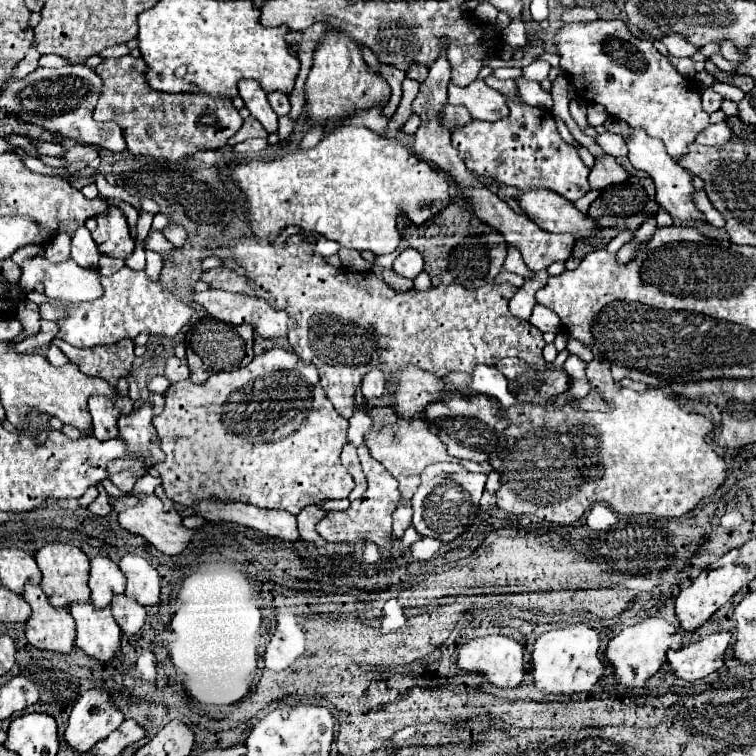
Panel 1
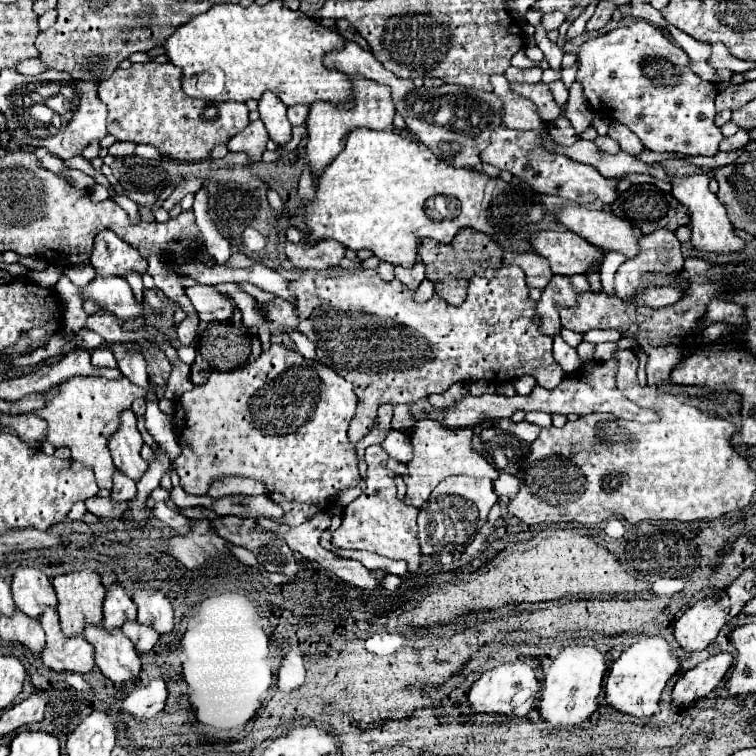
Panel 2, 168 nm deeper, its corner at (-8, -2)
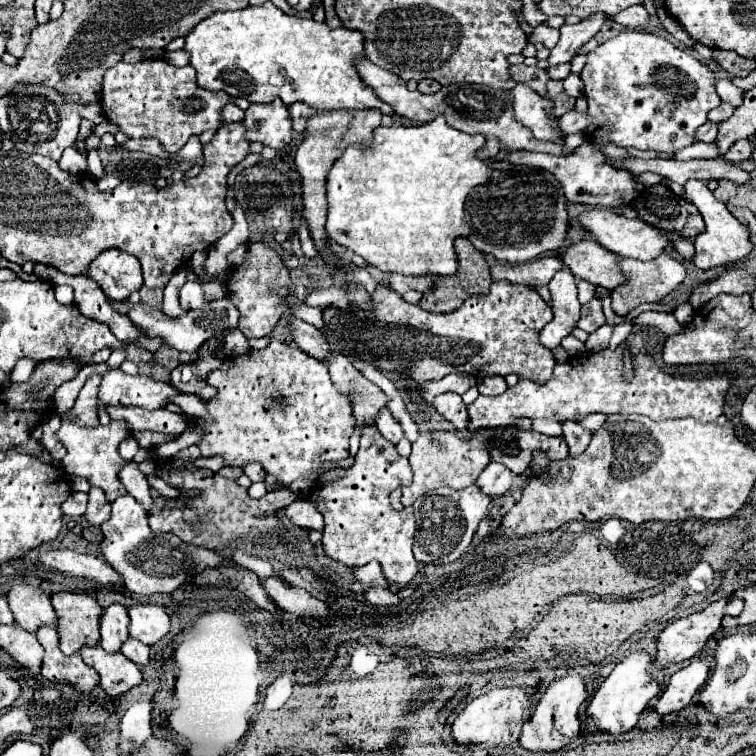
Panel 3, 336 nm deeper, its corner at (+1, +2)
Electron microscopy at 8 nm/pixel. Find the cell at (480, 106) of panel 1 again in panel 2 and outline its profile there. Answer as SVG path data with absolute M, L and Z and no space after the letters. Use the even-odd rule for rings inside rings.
M492 75L490 83L494 87L494 95L502 99L502 123L510 129L532 129L532 131L542 131L546 129L544 121L538 117L534 103L528 99L510 93L508 81L504 75Z

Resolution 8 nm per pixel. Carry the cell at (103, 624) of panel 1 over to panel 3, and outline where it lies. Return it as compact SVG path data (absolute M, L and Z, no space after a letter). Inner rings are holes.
M97 645L97 647L83 647L81 657L89 667L93 667L99 673L101 677L99 687L109 697L119 697L129 689L141 685L143 681L139 667L133 665L133 661L129 661L121 653L111 655Z

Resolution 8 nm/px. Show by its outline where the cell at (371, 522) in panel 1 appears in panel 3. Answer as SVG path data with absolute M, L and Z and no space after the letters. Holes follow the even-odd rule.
M363 425L361 447L355 455L355 463L345 469L345 475L337 481L317 485L315 509L323 515L323 551L329 559L355 569L369 561L379 561L387 581L407 585L417 573L417 561L413 557L413 533L417 529L413 507L395 511L389 503L389 493L397 487L409 485L413 479L411 465L401 457L395 445L379 433L375 425Z

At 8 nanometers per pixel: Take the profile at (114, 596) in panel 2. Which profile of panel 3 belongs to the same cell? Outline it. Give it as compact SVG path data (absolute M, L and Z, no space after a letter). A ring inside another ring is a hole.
M111 605L101 617L101 647L107 653L119 653L121 645L127 641L129 615L123 605Z

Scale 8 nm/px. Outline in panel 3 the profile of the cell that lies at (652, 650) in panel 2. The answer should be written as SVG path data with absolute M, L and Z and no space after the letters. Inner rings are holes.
M639 651L629 655L621 663L617 663L611 675L603 681L603 685L599 687L599 691L595 693L595 697L587 707L587 715L595 721L601 733L621 735L631 731L637 725L637 719L647 707L647 703L661 691L659 681L651 675L651 665L653 665L653 659L645 651Z

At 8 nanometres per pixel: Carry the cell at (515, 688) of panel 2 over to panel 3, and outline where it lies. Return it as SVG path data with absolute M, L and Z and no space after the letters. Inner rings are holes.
M495 687L485 697L473 699L453 723L453 743L455 745L479 745L493 749L497 745L509 745L519 739L521 727L529 721L531 701L521 687Z

